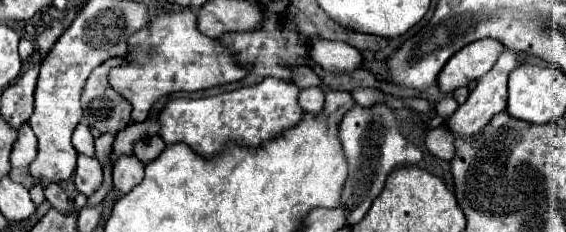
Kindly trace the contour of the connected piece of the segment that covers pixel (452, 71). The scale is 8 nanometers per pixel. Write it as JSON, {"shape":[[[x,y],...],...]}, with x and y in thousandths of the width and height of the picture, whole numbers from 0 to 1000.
{"shape":[[[869,159],[823,194],[784,280],[781,315],[774,323],[777,392],[799,401],[806,375],[841,349],[845,332],[866,306],[866,289],[876,272],[887,220],[890,220],[890,194]]]}

